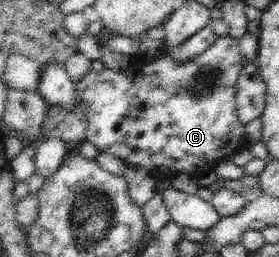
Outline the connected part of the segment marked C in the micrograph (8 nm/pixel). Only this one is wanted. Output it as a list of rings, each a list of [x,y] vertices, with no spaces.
[[[226,36],[220,38],[219,42],[216,43],[214,47],[211,47],[205,54],[192,58],[190,61],[177,60],[173,56],[172,50],[169,50],[165,52],[163,56],[156,58],[152,62],[146,61],[141,63],[139,60],[137,64],[134,64],[128,70],[115,70],[110,67],[101,73],[92,70],[85,77],[85,81],[81,81],[77,85],[78,93],[81,97],[84,97],[85,103],[88,104],[89,107],[88,117],[90,123],[87,139],[98,147],[101,154],[108,152],[122,158],[126,161],[128,166],[145,167],[151,171],[152,175],[154,175],[158,181],[172,181],[173,179],[176,179],[178,175],[182,175],[182,173],[188,173],[198,179],[201,179],[208,174],[212,174],[221,162],[233,159],[238,152],[242,152],[244,149],[248,148],[248,126],[241,120],[241,107],[239,106],[238,92],[240,91],[239,77],[252,63],[252,60],[244,55],[240,43],[242,43],[240,38]]]

